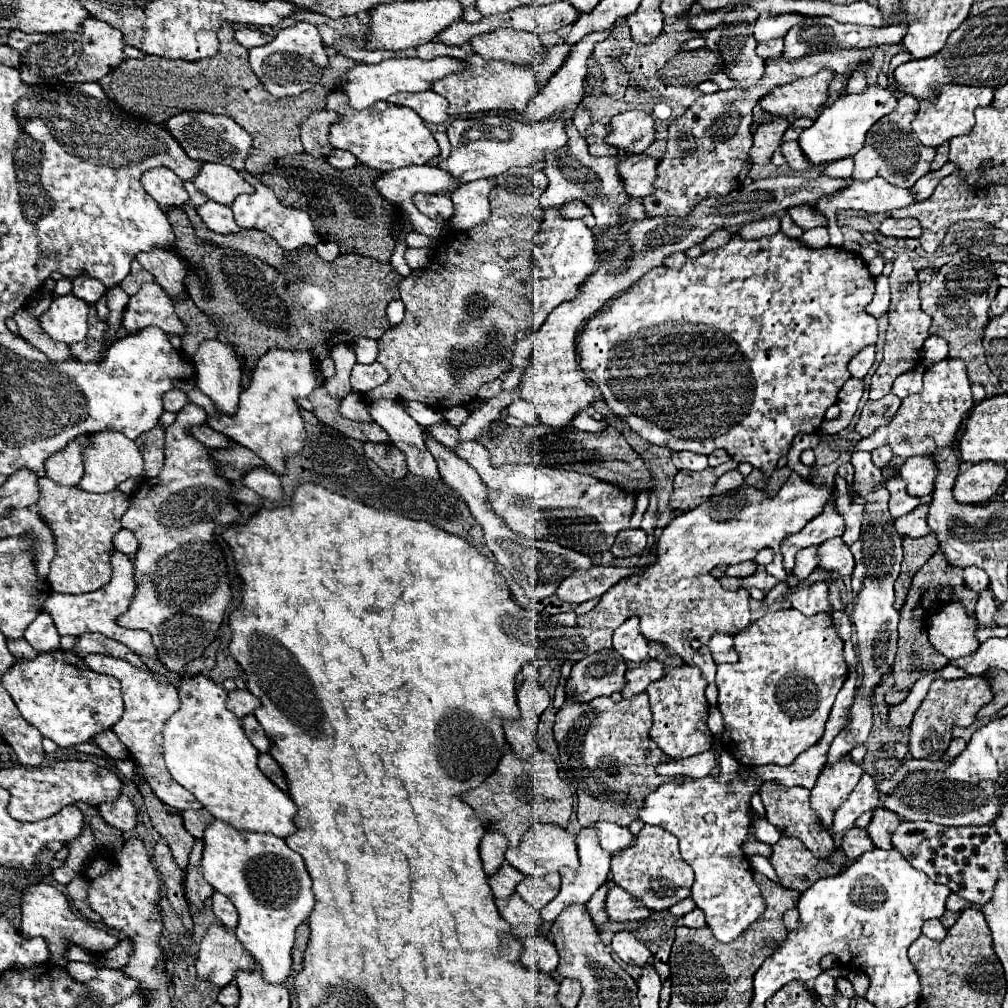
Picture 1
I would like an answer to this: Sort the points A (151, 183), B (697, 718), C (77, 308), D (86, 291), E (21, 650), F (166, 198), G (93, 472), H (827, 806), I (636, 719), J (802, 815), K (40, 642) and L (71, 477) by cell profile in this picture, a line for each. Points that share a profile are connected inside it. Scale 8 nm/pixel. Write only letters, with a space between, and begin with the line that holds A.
A F
B
C
D
E
G
H
I
J
K
L

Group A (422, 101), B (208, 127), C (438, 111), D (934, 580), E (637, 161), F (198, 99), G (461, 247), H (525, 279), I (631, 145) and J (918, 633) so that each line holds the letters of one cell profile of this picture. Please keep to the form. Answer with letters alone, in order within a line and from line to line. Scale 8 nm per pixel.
A C
B
D J
E
F
G H
I

